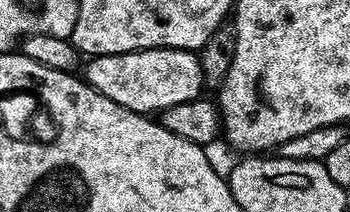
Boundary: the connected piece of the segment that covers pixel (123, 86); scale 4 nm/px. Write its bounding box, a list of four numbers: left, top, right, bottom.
[84,48,207,114]

